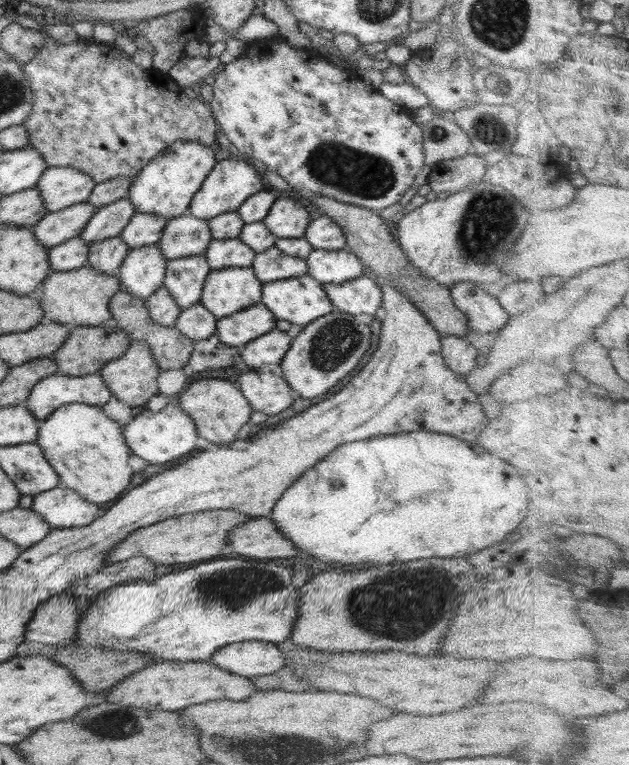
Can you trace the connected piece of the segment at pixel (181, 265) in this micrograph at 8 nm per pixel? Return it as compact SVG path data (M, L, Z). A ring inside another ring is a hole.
M205 254L170 260L166 264L163 286L170 292L180 310L199 302L211 268Z

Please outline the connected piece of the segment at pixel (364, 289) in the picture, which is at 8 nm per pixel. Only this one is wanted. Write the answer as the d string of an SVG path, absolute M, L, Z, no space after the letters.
M362 276L340 284L323 284L330 302L338 311L351 315L375 316L382 307L382 289L374 278Z

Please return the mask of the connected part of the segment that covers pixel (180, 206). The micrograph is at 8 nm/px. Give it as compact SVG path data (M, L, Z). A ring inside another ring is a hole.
M176 140L160 154L156 154L144 168L131 179L129 193L130 204L136 213L156 214L160 218L173 219L184 214L189 208L194 194L199 191L208 173L217 163L210 146L200 142Z

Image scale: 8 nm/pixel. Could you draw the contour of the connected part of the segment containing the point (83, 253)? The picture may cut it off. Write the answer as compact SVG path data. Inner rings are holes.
M78 236L49 249L48 263L50 269L62 272L87 265L88 246Z

